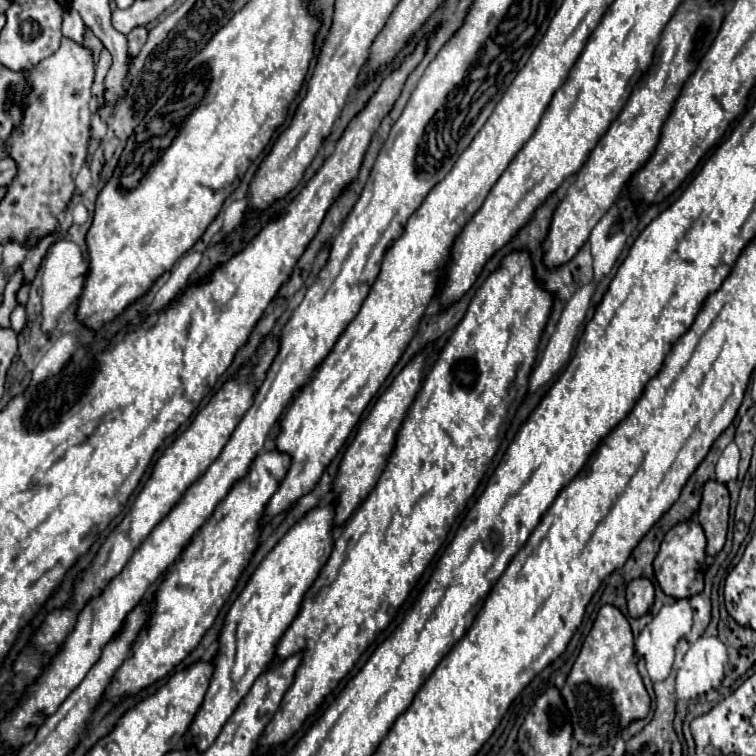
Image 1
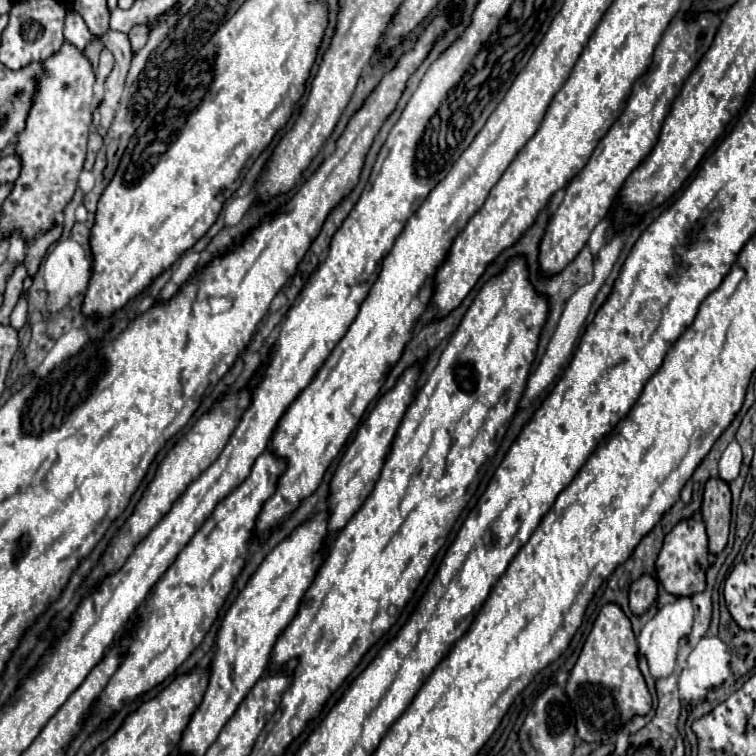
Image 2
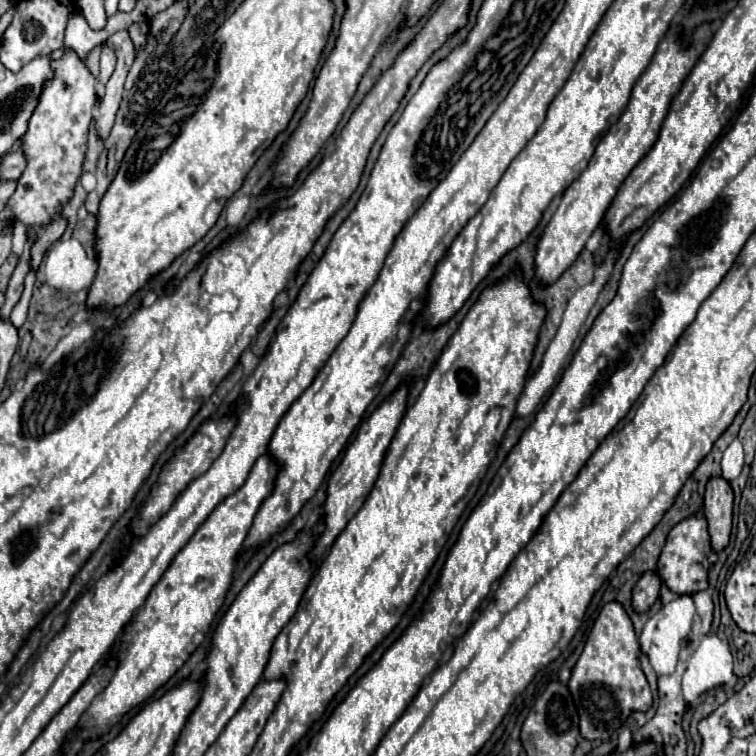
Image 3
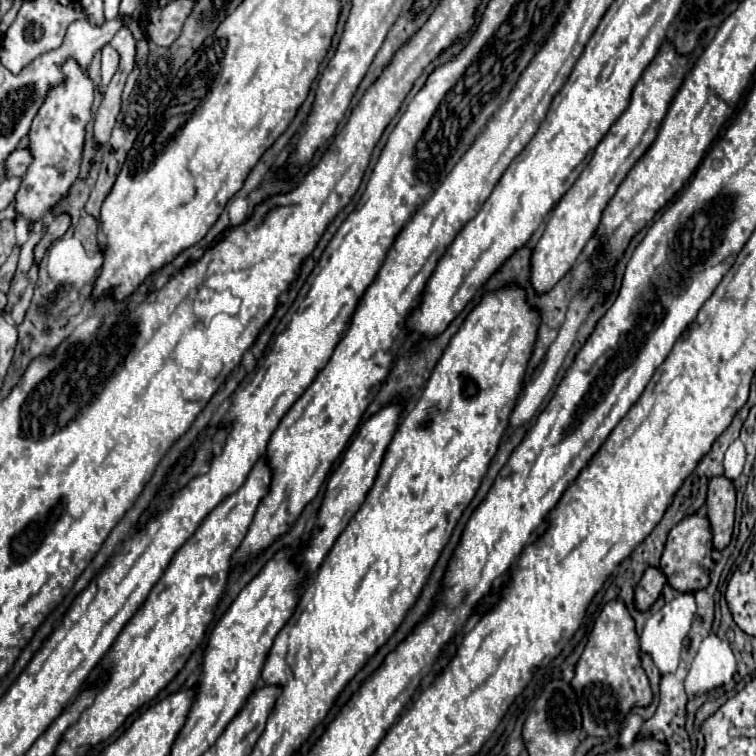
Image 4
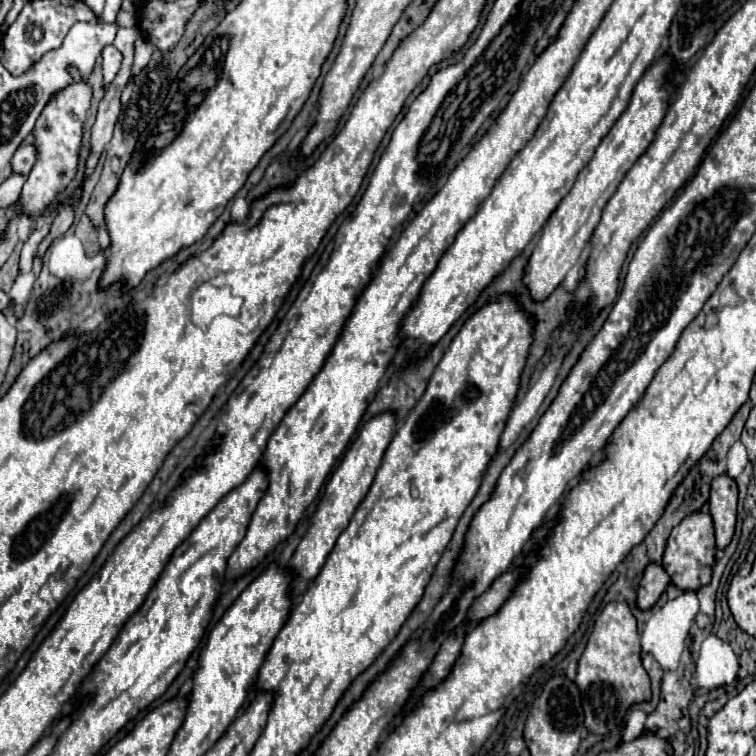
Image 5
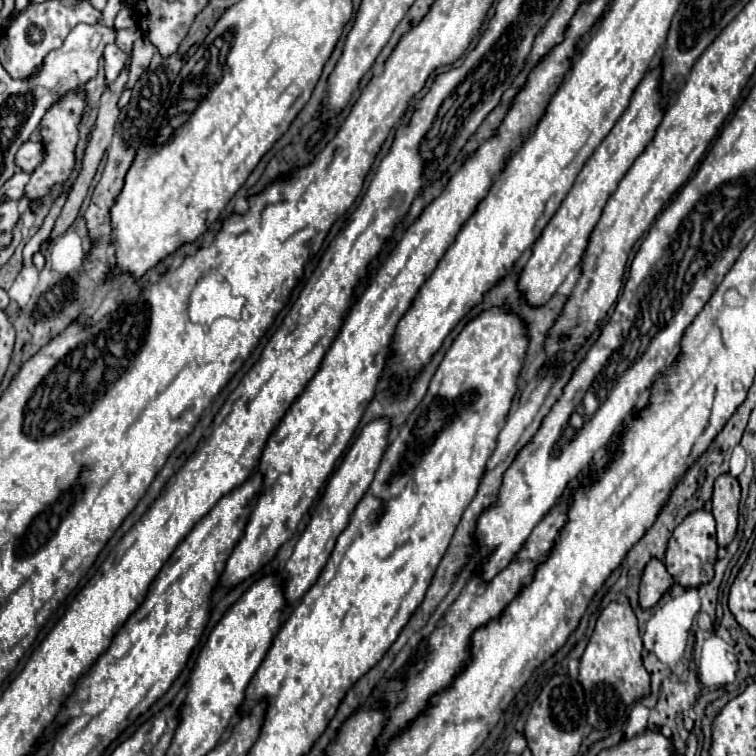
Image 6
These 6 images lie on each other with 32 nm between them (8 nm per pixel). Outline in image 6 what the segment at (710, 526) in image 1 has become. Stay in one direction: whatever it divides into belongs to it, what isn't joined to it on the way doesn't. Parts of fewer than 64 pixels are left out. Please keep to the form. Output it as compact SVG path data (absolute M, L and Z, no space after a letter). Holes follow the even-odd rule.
M722 474L714 484L712 496L712 514L716 518L718 546L728 546L738 532L738 506L740 506L740 482Z

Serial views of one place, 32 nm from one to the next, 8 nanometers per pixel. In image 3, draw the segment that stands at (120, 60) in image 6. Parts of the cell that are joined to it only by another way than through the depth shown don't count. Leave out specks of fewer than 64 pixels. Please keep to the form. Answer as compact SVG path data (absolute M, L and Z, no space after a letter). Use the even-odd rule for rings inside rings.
M102 46L102 58L100 58L100 80L98 80L98 92L106 86L108 78L112 76L112 70L116 68L116 54L112 54L110 46Z

